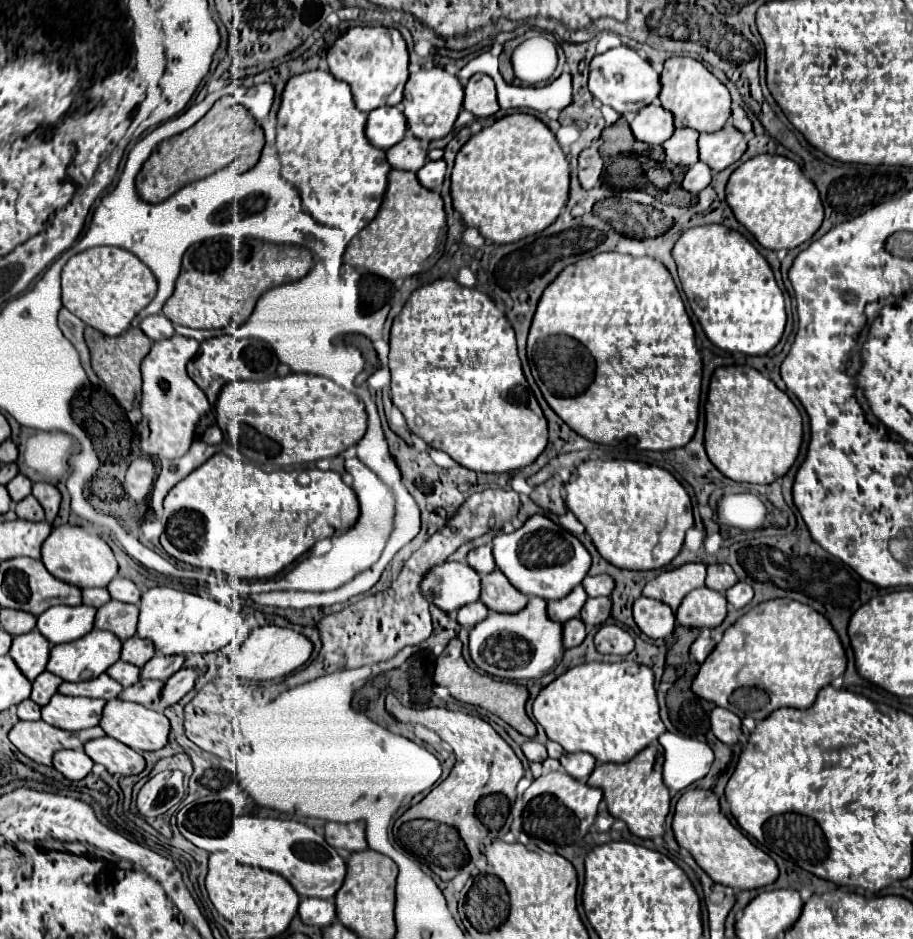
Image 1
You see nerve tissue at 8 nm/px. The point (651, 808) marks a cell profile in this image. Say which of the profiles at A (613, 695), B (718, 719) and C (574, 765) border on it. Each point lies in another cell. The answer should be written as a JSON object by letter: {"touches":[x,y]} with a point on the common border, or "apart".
{"A":{"touches":[627,760]},"B":"apart","C":{"touches":[591,772]}}

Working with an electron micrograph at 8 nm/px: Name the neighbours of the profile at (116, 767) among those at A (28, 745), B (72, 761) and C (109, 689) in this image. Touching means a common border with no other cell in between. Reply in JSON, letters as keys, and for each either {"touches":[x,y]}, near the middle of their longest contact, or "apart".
{"A":{"touches":[92,738]},"B":{"touches":[88,756]},"C":"apart"}

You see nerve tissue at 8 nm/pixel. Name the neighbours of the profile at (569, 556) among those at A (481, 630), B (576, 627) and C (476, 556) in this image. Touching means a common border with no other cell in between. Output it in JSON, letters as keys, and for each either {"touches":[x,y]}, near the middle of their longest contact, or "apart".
{"A":{"touches":[538,596]},"B":"apart","C":{"touches":[493,556]}}

